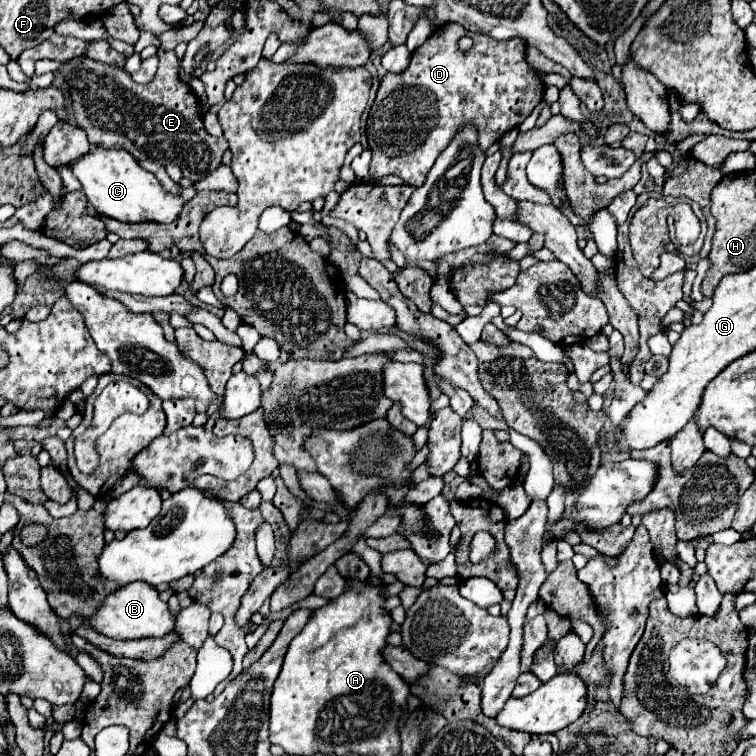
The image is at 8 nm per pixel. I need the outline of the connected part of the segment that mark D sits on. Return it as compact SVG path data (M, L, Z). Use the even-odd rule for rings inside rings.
M444 24L436 28L418 50L414 50L412 62L404 72L388 72L384 76L384 82L380 82L366 124L366 136L372 152L370 178L396 174L406 184L420 186L436 162L436 156L440 156L440 152L452 142L452 136L456 136L456 128L464 128L464 124L476 124L480 150L486 152L508 130L520 126L524 118L534 110L534 106L542 100L542 96L544 84L534 76L526 62L526 42L522 44L520 38L500 42L486 34L468 32L466 28L460 28L460 24ZM462 36L470 36L474 40L474 46L466 52L460 52L456 48L456 40Z

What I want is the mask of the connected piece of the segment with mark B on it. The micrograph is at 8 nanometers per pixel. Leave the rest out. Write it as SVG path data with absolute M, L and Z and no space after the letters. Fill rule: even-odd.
M136 582L136 584L122 586L118 588L118 592L110 594L104 600L104 608L100 608L88 620L98 632L114 640L140 640L140 638L162 638L168 632L172 632L176 624L176 614L170 612L164 600L160 600L160 594L156 588L144 582Z

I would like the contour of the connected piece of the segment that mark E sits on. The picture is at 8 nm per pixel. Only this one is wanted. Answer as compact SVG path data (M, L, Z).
M160 50L158 56L160 56L160 66L156 78L150 84L136 84L124 68L116 68L112 64L100 64L96 60L88 60L86 56L78 56L62 62L60 74L70 86L72 122L88 134L90 144L100 144L102 148L126 148L136 160L150 158L162 166L174 162L182 168L184 178L196 182L204 180L210 172L214 172L220 166L222 154L224 150L228 150L228 142L224 138L214 138L206 132L202 124L202 114L198 114L200 102L196 94L190 90L190 86L182 82L178 76L180 60L176 58L176 54L172 50Z

